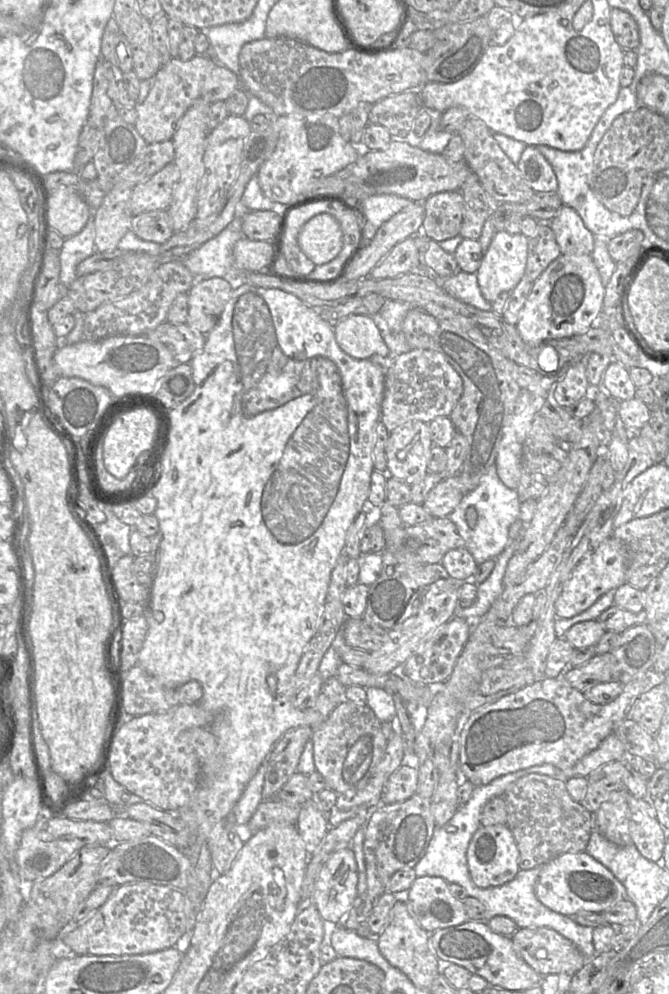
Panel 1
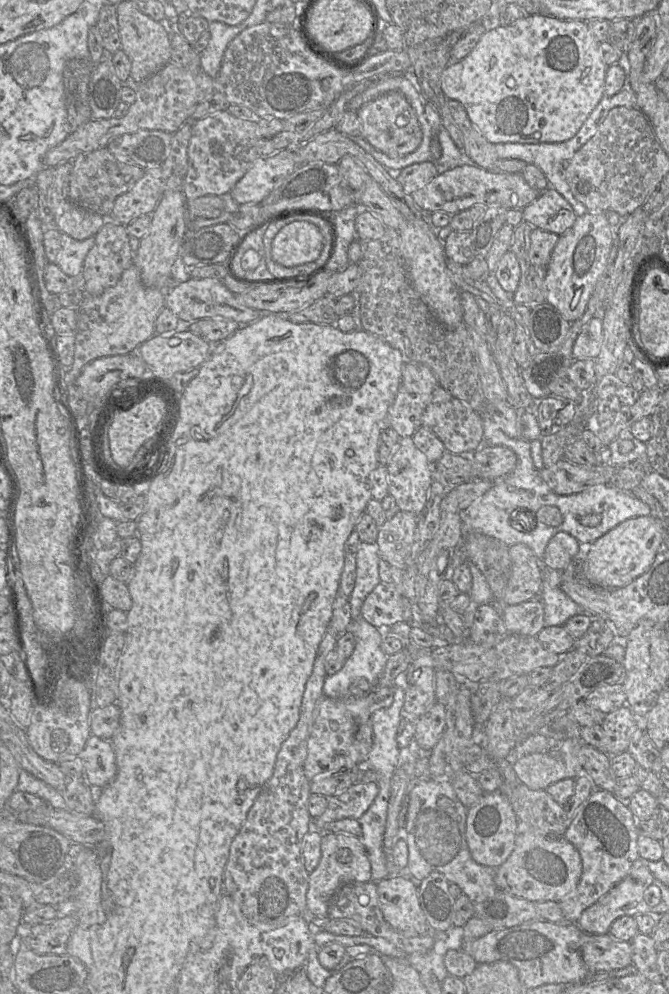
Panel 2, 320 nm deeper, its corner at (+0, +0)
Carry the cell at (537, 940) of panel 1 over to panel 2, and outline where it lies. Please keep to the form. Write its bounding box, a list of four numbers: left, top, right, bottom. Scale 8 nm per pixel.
[580,933,632,973]

